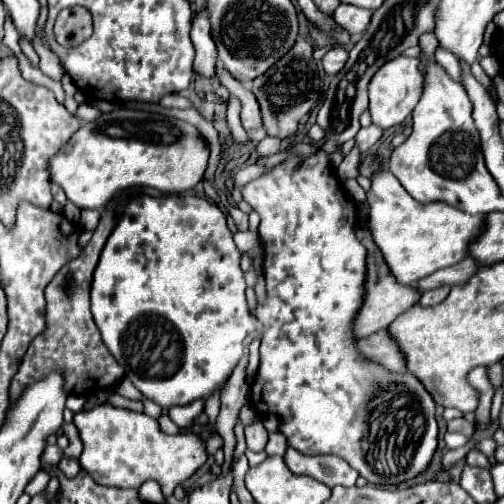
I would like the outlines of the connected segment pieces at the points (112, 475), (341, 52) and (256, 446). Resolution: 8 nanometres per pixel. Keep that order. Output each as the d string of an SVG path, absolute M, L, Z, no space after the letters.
M107 403L95 405L89 411L75 413L73 423L83 441L79 463L99 485L137 489L143 481L153 479L161 485L163 495L171 497L173 489L207 461L205 439L201 435L195 431L167 435L155 419L131 409L117 409Z
M343 47L331 49L331 51L321 59L325 73L327 73L327 75L337 75L337 73L343 69L347 57L349 57L349 55L347 55L347 51L345 51Z
M257 415L257 419L245 427L245 439L247 439L247 447L251 451L263 451L267 445L267 429L263 427L261 417Z

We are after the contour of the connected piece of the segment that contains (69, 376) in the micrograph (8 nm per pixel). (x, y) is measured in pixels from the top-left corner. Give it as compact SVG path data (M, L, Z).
M109 209L101 215L101 221L99 221L97 229L93 231L91 241L81 249L79 257L69 261L67 265L63 265L63 269L47 285L47 289L45 289L47 327L43 333L39 333L31 341L31 345L19 365L19 371L15 373L15 377L11 381L11 389L9 389L11 403L15 403L31 383L37 383L37 381L49 377L53 371L59 371L63 375L63 381L65 381L63 387L69 395L91 397L101 391L111 391L121 383L125 371L123 371L123 367L119 367L119 363L115 363L113 355L103 345L99 329L89 311L91 277L97 267L99 253L109 237L113 225L115 225L115 219L113 219L113 211Z

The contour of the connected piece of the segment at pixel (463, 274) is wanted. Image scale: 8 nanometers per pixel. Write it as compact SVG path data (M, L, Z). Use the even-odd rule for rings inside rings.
M463 259L461 263L457 265L451 265L451 267L445 267L445 269L439 269L423 279L419 279L415 283L415 287L419 291L429 291L429 289L435 289L435 287L441 287L441 285L461 285L465 283L471 275L475 275L479 267L475 267L475 263L471 263L469 259Z

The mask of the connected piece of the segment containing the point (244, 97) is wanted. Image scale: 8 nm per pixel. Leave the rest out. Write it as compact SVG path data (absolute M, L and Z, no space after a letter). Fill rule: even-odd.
M217 69L217 77L227 87L227 91L241 101L241 125L247 131L247 137L257 145L263 137L267 137L267 131L263 127L261 109L255 95L243 83L233 79L225 69Z

